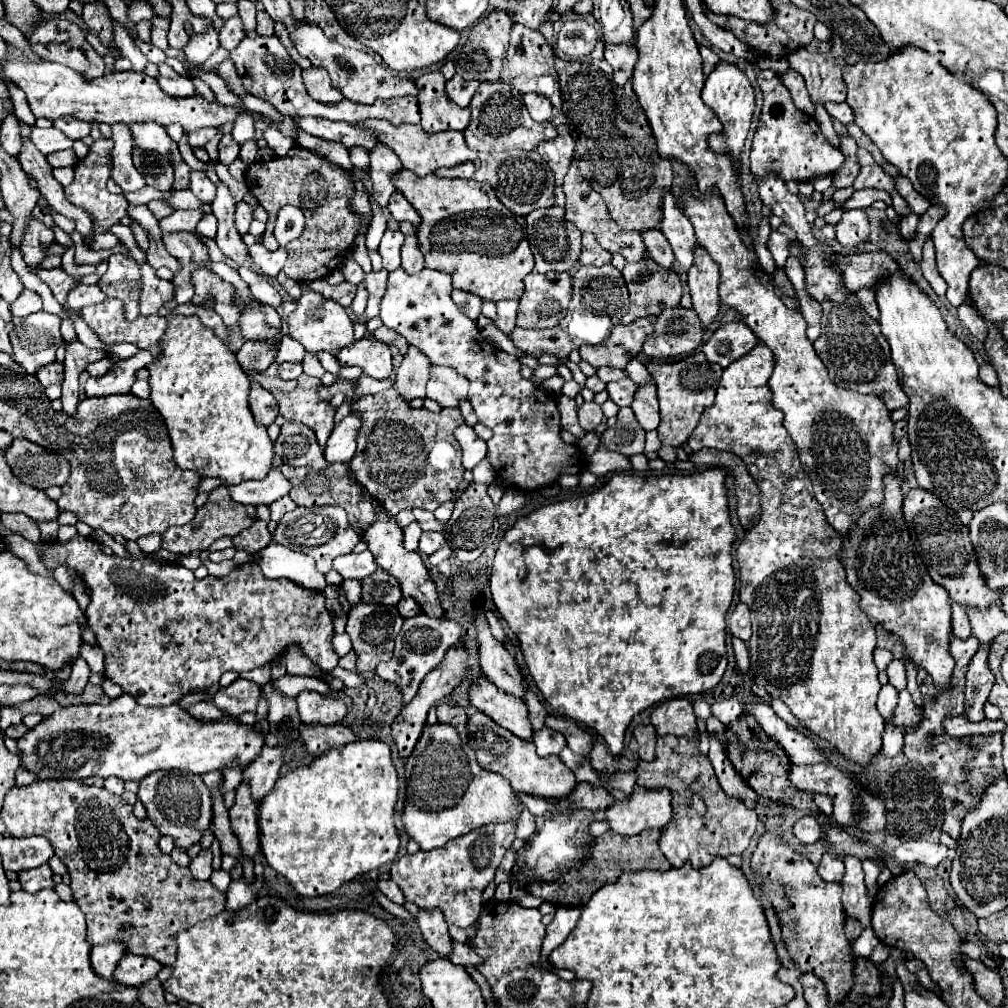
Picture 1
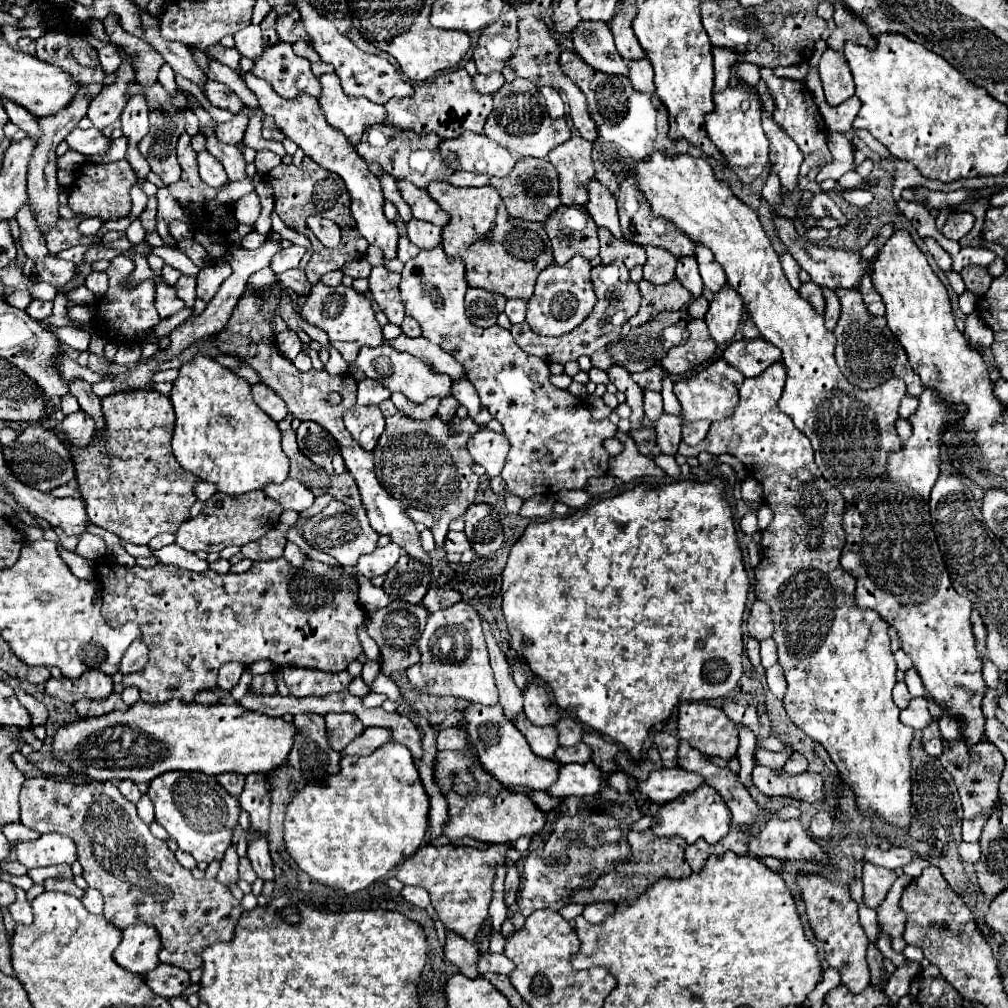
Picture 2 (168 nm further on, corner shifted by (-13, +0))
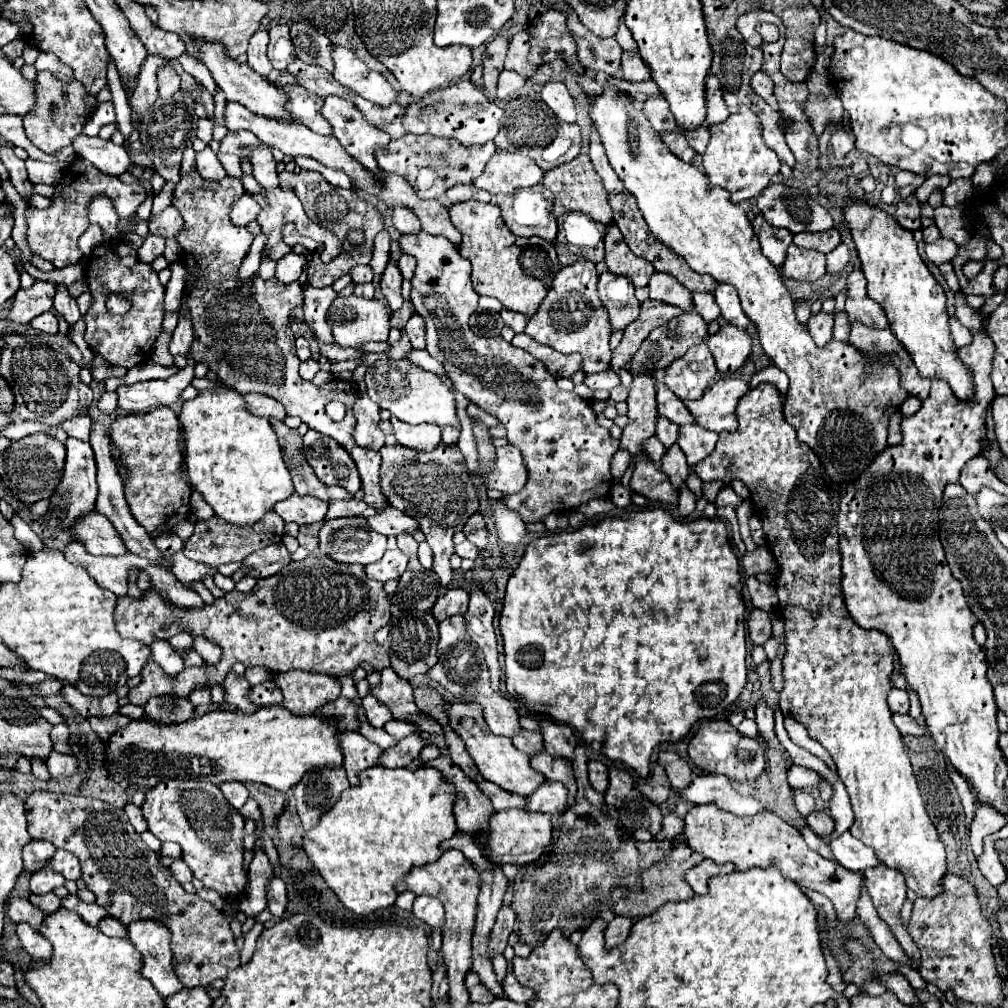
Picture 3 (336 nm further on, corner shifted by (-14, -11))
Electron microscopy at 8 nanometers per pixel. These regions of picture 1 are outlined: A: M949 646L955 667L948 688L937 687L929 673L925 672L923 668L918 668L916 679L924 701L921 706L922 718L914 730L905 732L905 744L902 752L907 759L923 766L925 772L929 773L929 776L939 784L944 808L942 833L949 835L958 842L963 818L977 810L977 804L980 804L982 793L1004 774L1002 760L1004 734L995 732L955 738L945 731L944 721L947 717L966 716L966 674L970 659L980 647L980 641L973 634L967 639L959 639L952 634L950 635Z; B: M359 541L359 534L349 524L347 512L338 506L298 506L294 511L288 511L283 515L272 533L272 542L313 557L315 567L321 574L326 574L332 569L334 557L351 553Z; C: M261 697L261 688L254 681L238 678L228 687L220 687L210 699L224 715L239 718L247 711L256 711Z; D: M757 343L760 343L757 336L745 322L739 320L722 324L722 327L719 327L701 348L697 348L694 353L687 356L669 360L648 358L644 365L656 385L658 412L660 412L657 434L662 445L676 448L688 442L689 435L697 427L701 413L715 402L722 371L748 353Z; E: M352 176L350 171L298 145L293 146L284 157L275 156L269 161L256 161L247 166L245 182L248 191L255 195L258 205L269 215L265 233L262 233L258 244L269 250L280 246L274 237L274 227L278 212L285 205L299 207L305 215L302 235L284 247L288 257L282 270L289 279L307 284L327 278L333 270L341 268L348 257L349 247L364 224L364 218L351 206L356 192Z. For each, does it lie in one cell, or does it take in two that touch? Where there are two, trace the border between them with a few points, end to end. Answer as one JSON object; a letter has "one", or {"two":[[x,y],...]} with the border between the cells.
{"A":"one","B":"one","C":"one","D":{"two":[[701,348],[703,354],[711,362],[716,362],[723,369]]},"E":"one"}

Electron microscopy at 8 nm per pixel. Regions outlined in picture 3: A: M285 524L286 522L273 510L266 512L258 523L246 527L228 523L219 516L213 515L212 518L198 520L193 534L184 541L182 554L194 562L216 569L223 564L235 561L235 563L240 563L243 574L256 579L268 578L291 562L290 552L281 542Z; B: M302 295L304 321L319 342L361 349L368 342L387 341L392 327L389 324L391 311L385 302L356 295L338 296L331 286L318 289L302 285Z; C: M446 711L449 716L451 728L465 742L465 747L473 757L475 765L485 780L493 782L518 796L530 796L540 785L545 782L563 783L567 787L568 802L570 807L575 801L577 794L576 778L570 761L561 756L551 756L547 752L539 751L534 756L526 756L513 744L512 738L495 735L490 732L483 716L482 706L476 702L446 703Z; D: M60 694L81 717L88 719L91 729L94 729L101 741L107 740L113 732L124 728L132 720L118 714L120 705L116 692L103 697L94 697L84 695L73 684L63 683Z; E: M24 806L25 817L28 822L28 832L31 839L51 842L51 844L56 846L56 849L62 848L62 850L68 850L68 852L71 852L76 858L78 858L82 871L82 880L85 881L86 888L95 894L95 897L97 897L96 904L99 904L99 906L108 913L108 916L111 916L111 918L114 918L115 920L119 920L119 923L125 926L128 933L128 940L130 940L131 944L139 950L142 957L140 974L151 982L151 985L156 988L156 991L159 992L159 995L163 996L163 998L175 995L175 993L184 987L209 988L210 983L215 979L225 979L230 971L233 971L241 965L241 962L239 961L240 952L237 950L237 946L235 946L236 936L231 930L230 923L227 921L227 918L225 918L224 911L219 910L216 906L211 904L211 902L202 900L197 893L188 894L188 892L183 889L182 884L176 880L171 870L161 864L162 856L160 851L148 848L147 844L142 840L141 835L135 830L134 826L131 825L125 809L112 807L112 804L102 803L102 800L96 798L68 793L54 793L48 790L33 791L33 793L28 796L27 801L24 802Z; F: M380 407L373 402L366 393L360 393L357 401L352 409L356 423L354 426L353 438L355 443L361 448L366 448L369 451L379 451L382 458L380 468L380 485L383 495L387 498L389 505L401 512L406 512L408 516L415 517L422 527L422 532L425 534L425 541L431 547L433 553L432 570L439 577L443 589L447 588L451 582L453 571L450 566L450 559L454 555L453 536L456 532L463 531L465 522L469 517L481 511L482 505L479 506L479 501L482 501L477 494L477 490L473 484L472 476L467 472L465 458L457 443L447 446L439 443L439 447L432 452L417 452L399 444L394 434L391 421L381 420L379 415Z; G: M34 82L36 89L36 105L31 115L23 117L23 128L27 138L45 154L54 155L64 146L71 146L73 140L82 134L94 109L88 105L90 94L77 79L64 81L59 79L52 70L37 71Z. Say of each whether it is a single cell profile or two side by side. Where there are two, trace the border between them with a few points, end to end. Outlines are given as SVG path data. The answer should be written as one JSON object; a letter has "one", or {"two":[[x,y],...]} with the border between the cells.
{"A":{"two":[[280,542],[277,541],[253,551],[240,563]]},"B":{"two":[[336,295],[328,308],[325,319],[334,342]]},"C":{"two":[[530,757],[529,763],[548,780]]},"D":{"two":[[117,713],[106,716],[91,716],[88,719]]},"E":{"two":[[125,928],[136,919],[159,921],[169,931],[171,964],[184,986]]},"F":{"two":[[381,420],[379,427],[384,435],[384,443],[377,450]]},"G":"one"}

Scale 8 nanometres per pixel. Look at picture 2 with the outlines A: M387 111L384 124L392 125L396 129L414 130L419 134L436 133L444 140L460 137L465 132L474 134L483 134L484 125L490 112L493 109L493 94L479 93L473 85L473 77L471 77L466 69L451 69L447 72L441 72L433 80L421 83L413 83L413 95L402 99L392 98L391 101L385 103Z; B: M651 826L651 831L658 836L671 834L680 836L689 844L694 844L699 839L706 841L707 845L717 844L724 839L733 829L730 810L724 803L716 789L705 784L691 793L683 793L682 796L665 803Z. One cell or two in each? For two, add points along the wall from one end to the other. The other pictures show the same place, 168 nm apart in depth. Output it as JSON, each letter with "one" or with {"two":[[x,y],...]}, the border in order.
{"A":"one","B":"one"}

